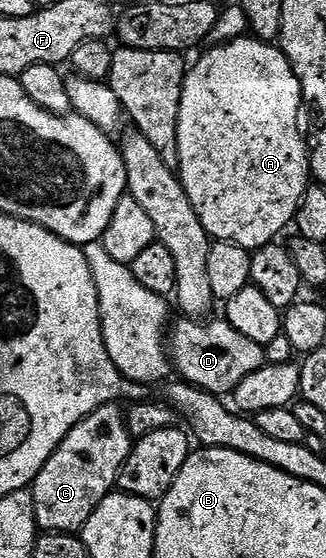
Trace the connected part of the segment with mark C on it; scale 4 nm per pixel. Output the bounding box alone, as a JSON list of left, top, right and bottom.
[30,403,134,534]

